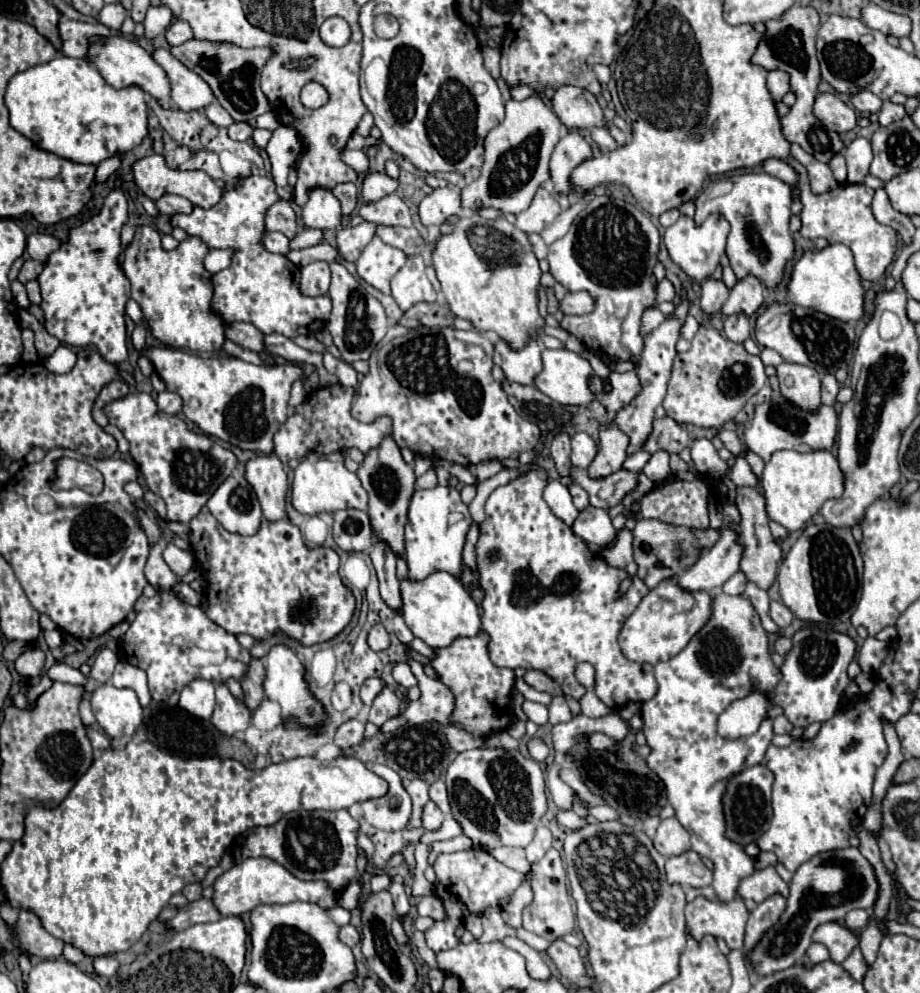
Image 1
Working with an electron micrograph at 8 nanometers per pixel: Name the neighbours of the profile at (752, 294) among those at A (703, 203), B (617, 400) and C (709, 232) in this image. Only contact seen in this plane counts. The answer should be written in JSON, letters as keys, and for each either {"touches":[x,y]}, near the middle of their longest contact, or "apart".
{"A":{"touches":[754,277]},"B":"apart","C":"apart"}

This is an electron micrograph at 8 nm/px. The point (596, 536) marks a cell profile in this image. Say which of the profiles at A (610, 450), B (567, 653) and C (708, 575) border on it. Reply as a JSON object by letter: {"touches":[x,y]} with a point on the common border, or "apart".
{"A":"apart","B":{"touches":[578,536]},"C":"apart"}

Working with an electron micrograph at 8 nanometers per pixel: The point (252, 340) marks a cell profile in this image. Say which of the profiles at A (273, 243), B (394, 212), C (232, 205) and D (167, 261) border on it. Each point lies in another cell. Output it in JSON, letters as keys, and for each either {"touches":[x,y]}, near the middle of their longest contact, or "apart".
{"A":"apart","B":"apart","C":{"touches":[249,323]},"D":{"touches":[225,332]}}

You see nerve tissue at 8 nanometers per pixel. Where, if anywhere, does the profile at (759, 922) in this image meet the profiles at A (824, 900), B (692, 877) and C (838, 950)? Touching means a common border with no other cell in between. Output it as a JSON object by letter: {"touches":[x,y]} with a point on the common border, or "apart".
{"A":{"touches":[769,929]},"B":"apart","C":"apart"}

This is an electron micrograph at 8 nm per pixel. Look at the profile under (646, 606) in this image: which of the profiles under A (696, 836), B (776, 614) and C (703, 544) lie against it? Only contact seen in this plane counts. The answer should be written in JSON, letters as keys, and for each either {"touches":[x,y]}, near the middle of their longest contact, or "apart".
{"A":{"touches":[692,635]},"B":"apart","C":{"touches":[661,581]}}

